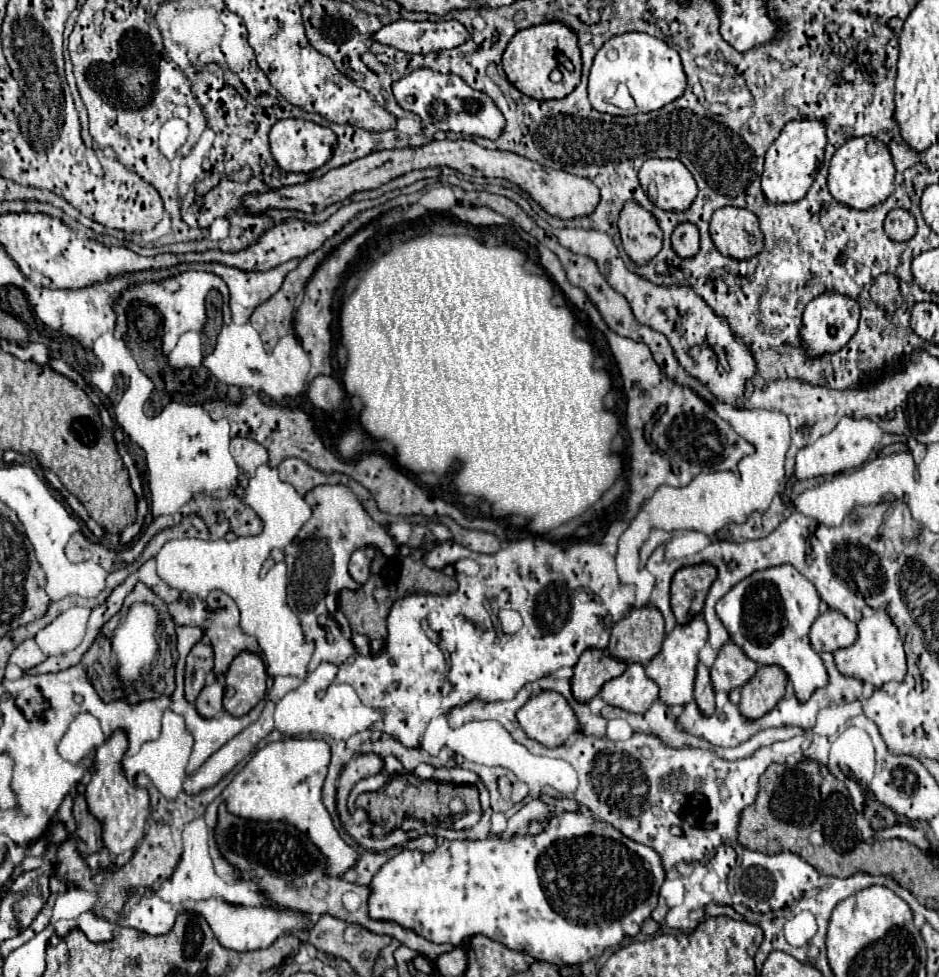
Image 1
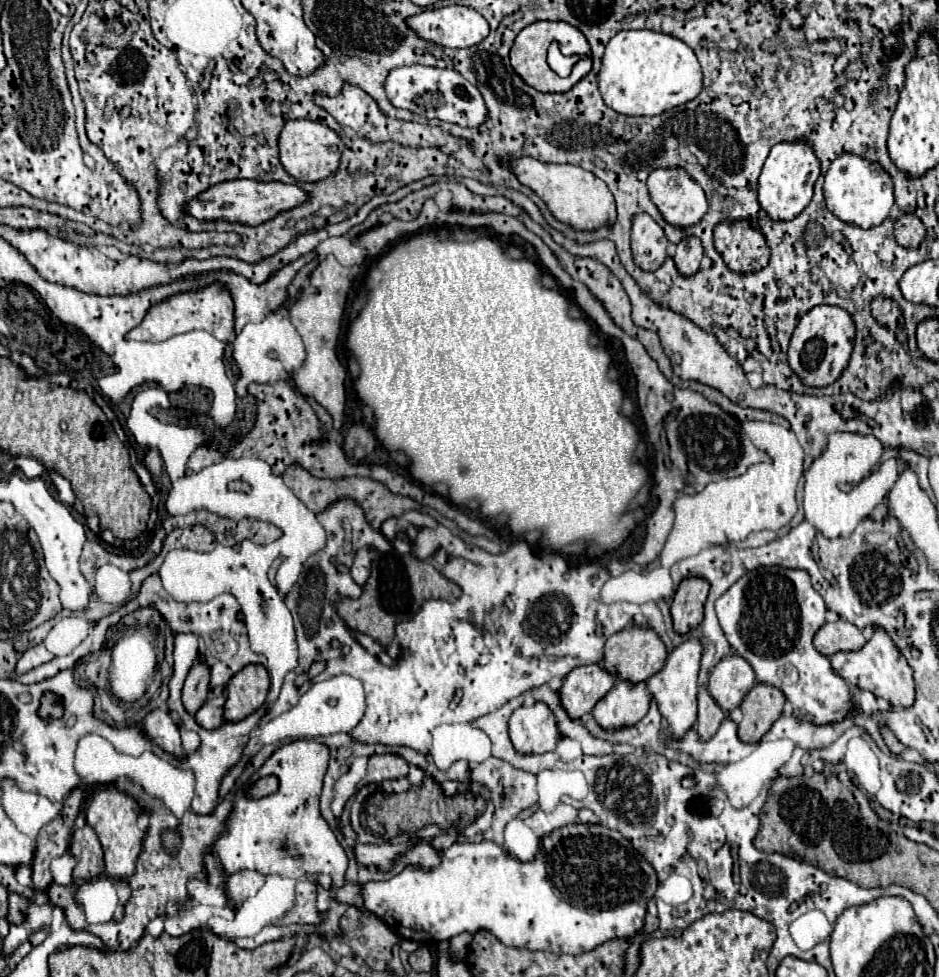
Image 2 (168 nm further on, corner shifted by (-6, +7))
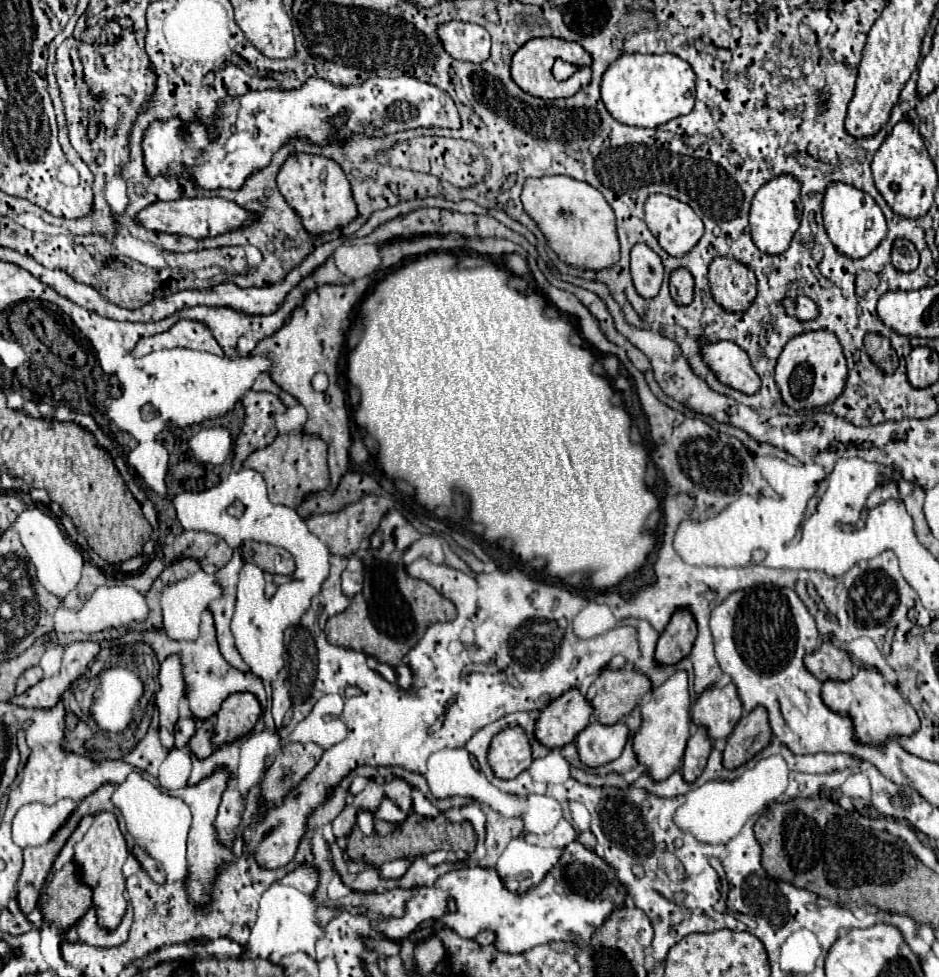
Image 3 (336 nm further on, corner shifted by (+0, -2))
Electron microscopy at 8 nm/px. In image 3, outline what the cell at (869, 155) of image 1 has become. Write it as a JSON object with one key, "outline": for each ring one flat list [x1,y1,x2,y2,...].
{"outline":[[833,181,827,187,823,197,823,221,831,243,849,257,869,255,887,235,885,217,875,199,853,185,843,185,843,181]]}

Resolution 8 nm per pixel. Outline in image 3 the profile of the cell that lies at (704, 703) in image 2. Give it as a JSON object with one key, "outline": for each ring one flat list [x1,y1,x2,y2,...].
{"outline":[[703,725,693,729,693,733,691,733,689,741,687,741,687,749,685,749,683,765,681,765,683,777,687,781,695,781,703,773,711,749,713,749,713,741,707,735,707,729]]}

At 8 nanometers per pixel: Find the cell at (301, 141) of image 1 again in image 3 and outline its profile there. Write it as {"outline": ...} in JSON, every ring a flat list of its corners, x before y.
{"outline":[[293,153,285,159,277,175,277,187,285,201,301,215,309,233,327,233,341,225,347,225,357,217,357,207,351,197,349,181,337,161,323,155]]}

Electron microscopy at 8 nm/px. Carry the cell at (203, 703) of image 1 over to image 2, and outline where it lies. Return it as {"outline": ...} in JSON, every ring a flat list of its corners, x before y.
{"outline":[[217,692,197,712,197,716,195,716,197,724,207,730,219,728,223,724,223,706,225,706,225,696,223,696,223,692]]}

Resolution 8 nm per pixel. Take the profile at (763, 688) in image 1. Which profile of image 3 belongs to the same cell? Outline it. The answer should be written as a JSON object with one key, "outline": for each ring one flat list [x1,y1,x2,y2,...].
{"outline":[[759,707,745,713,733,733,727,739,723,751,723,763,727,769,735,769,749,761,757,751,761,751,771,741,771,727,767,725,767,709]]}

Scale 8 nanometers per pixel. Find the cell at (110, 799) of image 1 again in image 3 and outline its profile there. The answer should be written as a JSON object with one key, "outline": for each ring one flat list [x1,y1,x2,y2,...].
{"outline":[[97,813,93,825,83,835,81,841,75,843,75,857,73,861,81,867,81,879,93,889,93,903,97,907,99,923,107,929,115,929,125,913,125,877,123,877,123,863,129,855,125,837,119,829,117,817,113,813]]}

